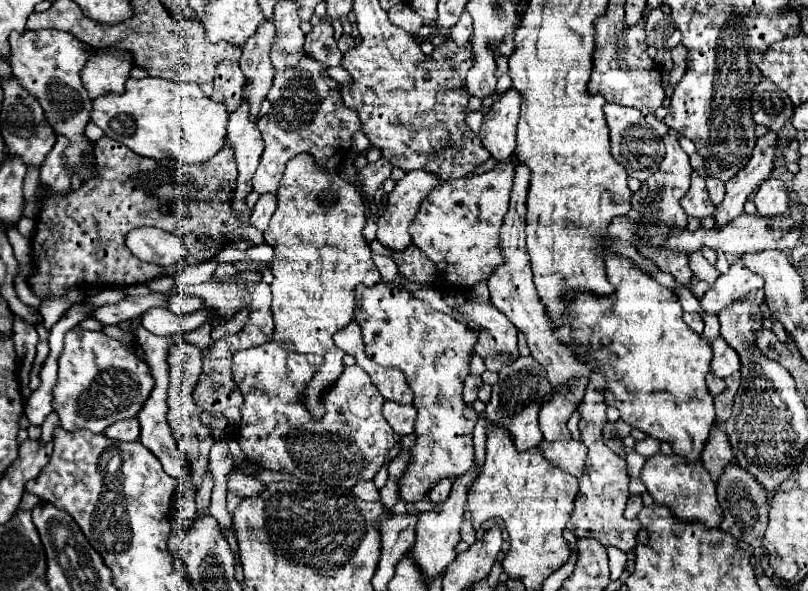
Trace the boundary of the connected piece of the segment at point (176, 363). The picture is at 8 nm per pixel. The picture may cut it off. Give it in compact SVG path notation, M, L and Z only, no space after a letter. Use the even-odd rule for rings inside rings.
M186 341L178 343L172 347L170 351L170 369L172 369L172 375L170 375L170 397L168 397L168 405L170 405L170 411L168 411L168 421L170 421L170 427L174 431L174 437L178 441L178 447L180 447L180 453L182 457L188 461L190 465L190 487L192 489L200 489L200 481L204 477L204 473L208 471L208 453L214 445L214 439L212 439L212 433L206 425L202 425L200 421L200 411L198 405L194 405L194 399L192 399L192 391L194 391L194 385L202 373L202 351L196 347L196 345L190 345Z

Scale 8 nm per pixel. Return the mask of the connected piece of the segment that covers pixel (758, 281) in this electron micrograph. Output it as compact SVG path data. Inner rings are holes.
M742 261L730 265L726 275L720 275L716 283L706 291L700 305L706 313L720 313L722 307L742 299L752 289L762 289L764 281L758 273L752 273Z

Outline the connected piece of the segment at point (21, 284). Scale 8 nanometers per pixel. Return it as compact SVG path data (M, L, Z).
M18 273L18 277L14 280L16 292L20 297L21 301L27 305L34 307L39 310L41 299L33 294L26 282L22 273Z

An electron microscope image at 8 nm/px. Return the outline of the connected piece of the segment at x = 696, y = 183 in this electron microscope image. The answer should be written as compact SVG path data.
M692 173L692 185L690 185L690 191L686 193L686 197L682 199L682 207L688 217L696 217L700 221L714 213L716 207L712 205L710 197L708 197L704 177Z

